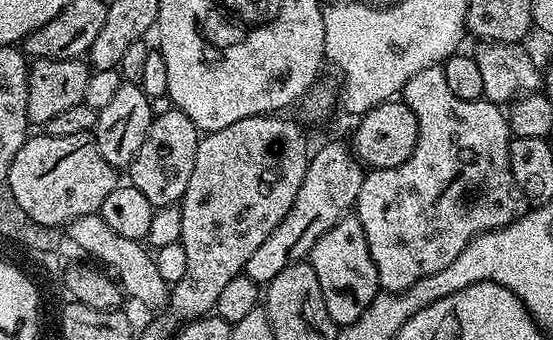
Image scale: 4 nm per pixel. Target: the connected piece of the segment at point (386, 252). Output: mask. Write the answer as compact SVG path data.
M437 65L414 73L406 81L402 102L421 122L418 141L412 155L397 167L377 167L365 174L354 214L366 233L370 257L378 269L378 281L385 292L395 293L410 289L414 281L446 269L474 237L487 231L507 227L521 214L522 196L516 187L514 173L510 173L510 141L514 138L507 122L501 123L427 123L427 119L440 119L458 107L454 93L446 85L443 66Z

